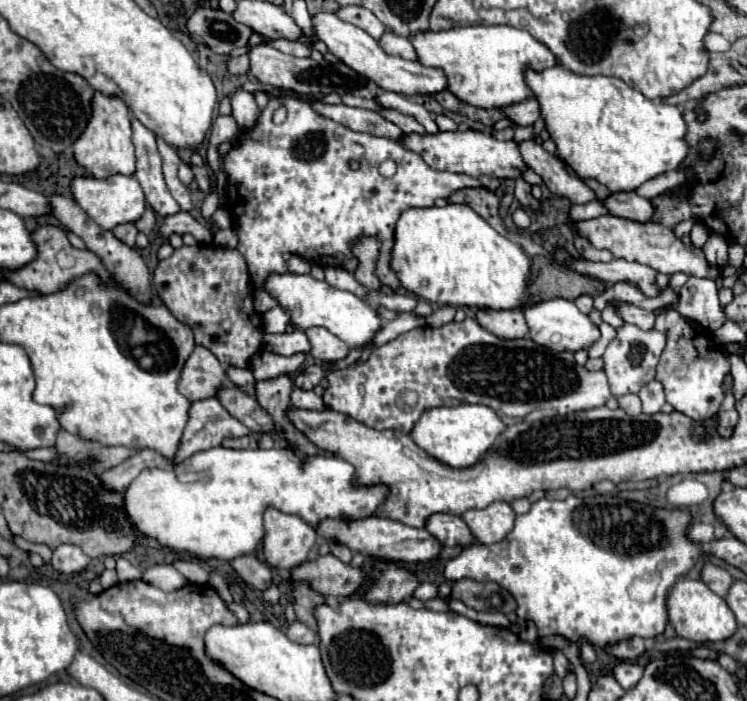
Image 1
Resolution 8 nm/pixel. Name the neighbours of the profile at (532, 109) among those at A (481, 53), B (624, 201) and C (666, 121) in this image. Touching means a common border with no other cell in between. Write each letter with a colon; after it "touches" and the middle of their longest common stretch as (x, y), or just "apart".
A: touches (515, 102)
B: apart
C: touches (538, 105)

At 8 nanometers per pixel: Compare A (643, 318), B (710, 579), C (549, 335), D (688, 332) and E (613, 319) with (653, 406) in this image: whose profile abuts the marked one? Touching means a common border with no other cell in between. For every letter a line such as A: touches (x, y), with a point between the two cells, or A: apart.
A: apart
B: apart
C: apart
D: touches (662, 387)
E: apart

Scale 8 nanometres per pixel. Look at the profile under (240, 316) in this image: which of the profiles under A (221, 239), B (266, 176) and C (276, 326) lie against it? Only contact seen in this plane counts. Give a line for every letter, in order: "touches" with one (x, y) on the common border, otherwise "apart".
A: touches (222, 247)
B: touches (245, 263)
C: touches (261, 324)

